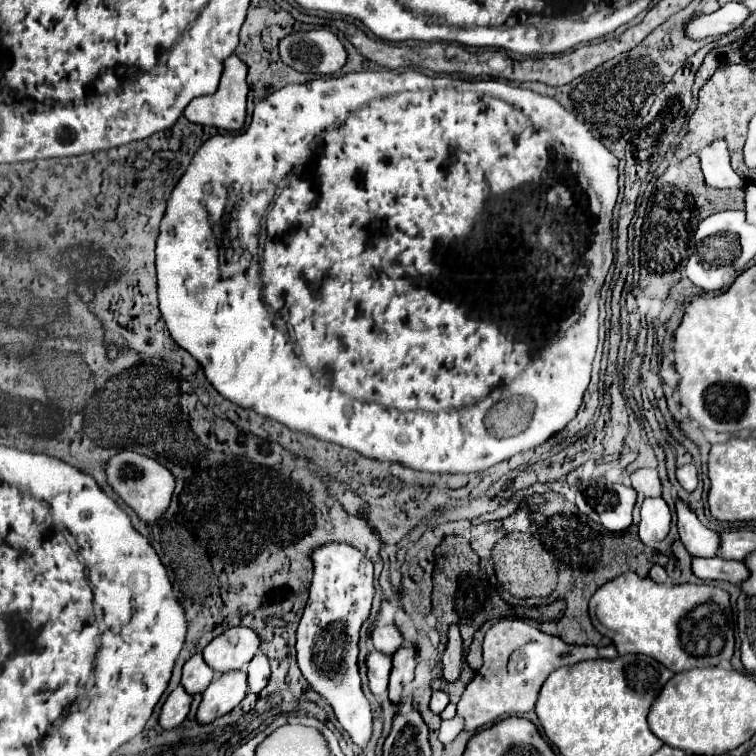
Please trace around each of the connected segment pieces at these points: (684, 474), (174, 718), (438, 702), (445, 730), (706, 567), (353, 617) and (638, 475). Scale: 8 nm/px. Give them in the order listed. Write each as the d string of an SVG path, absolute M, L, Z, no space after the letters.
M688 463L688 465L678 467L678 469L676 469L676 479L678 479L678 483L680 483L686 491L694 491L696 485L698 485L698 473L696 473L694 463Z
M178 685L178 687L170 693L170 697L166 699L166 703L164 703L164 707L162 707L160 725L162 725L164 729L174 729L174 727L178 727L178 725L186 719L188 711L190 711L190 703L192 703L192 695L186 693L186 689L184 689L182 685Z
M436 691L434 695L432 695L432 699L430 699L430 709L434 709L434 711L444 711L446 709L446 705L448 705L448 695L444 693L444 691Z
M458 715L454 719L450 719L450 721L442 721L440 729L438 729L440 743L450 743L462 731L462 727L464 727L464 719L458 717Z
M722 557L712 559L692 559L692 571L696 577L704 581L728 581L740 585L750 577L750 571L740 561L728 561Z
M330 543L318 547L312 555L312 561L312 591L296 631L298 665L312 689L330 703L336 719L352 743L358 749L366 749L372 737L372 713L370 703L362 693L362 681L358 673L358 643L360 629L370 617L374 599L372 561L366 559L356 547L346 543Z
M638 469L632 473L632 487L638 491L638 501L634 507L634 523L640 521L640 505L646 497L658 497L662 493L662 485L656 469Z

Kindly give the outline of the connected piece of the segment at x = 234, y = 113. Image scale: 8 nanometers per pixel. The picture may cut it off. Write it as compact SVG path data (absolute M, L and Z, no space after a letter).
M230 55L224 61L224 73L222 73L218 91L214 95L192 99L190 105L184 109L184 117L198 125L210 125L210 127L226 129L226 131L240 131L246 121L246 95L248 95L246 73L248 73L246 63L242 63L242 59L238 59L238 55Z

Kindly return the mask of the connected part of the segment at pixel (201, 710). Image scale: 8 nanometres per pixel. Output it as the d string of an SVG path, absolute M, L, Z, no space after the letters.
M228 671L216 677L210 687L202 695L202 703L198 707L198 721L210 723L216 717L232 711L248 691L248 681L244 671Z

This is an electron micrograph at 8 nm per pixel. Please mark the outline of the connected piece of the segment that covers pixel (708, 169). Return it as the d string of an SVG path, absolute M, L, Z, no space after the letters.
M714 141L700 153L704 179L714 189L742 189L744 181L730 167L730 155L724 141Z

